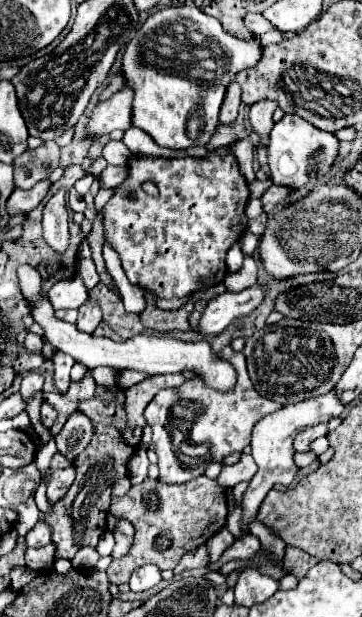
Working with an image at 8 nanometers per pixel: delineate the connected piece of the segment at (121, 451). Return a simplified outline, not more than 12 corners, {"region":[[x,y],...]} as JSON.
{"region":[[121,403],[81,411],[93,439],[77,477],[43,515],[55,559],[73,559],[105,531],[111,487],[127,477],[141,429]]}

